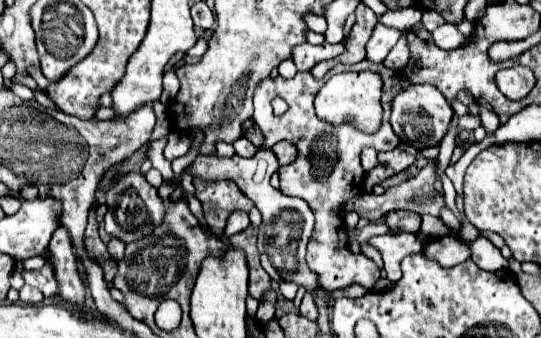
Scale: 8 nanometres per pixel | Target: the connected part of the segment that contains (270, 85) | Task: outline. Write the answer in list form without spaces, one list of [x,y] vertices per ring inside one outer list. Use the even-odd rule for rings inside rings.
[[[363,59],[357,65],[335,65],[323,79],[313,79],[311,73],[297,73],[293,79],[283,79],[283,77],[265,77],[253,93],[253,119],[261,127],[265,141],[263,148],[271,148],[277,141],[291,141],[299,149],[299,157],[295,163],[281,167],[279,177],[281,177],[281,191],[285,195],[301,197],[309,203],[311,211],[315,213],[315,229],[307,245],[307,263],[311,271],[317,271],[321,277],[321,285],[325,289],[345,289],[350,285],[363,285],[365,289],[375,289],[381,271],[379,267],[365,257],[363,253],[353,253],[349,249],[349,237],[343,219],[339,217],[341,207],[347,199],[355,197],[361,191],[363,185],[363,167],[359,161],[361,149],[363,147],[373,147],[377,151],[391,151],[399,145],[399,137],[395,135],[389,117],[391,117],[391,102],[393,97],[401,91],[401,74],[397,71],[379,67],[375,63],[369,63]],[[348,71],[376,71],[383,80],[383,92],[381,105],[383,108],[383,125],[375,135],[361,133],[357,129],[351,129],[349,125],[343,127],[333,127],[329,123],[323,123],[317,119],[315,109],[313,109],[313,99],[319,93],[319,89],[325,85],[327,79],[331,79],[335,73]],[[275,97],[281,97],[289,103],[289,111],[283,117],[275,117],[271,101]]]

